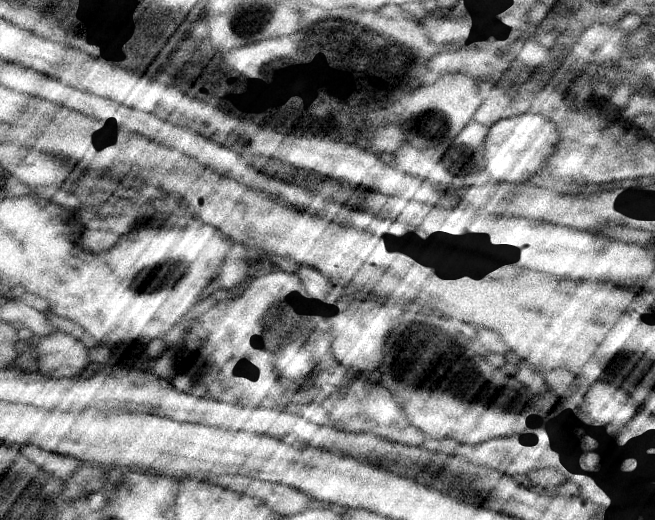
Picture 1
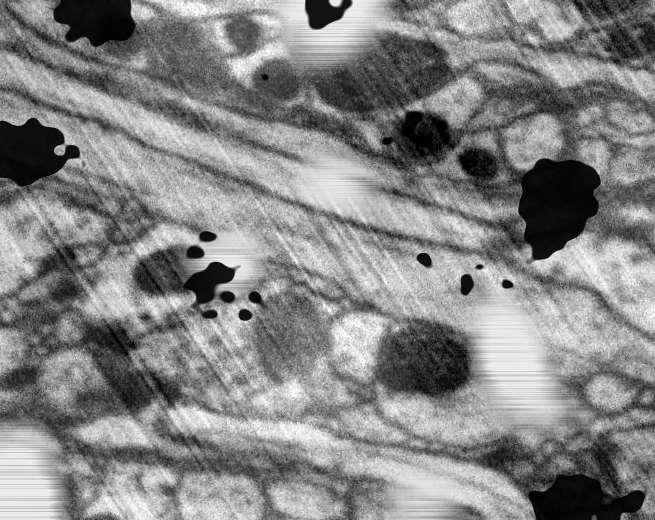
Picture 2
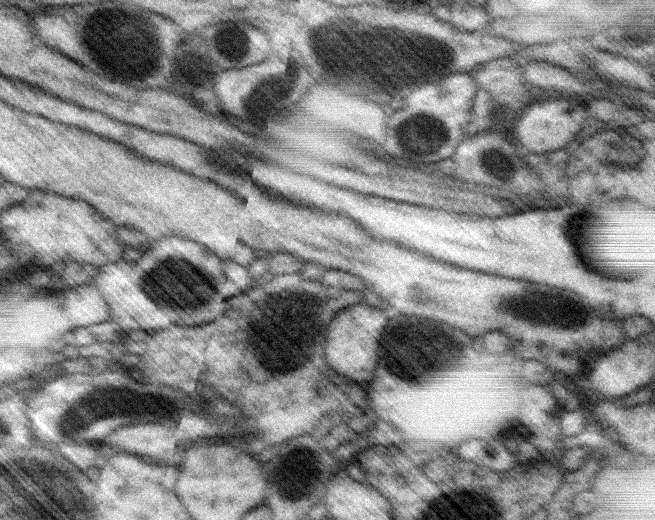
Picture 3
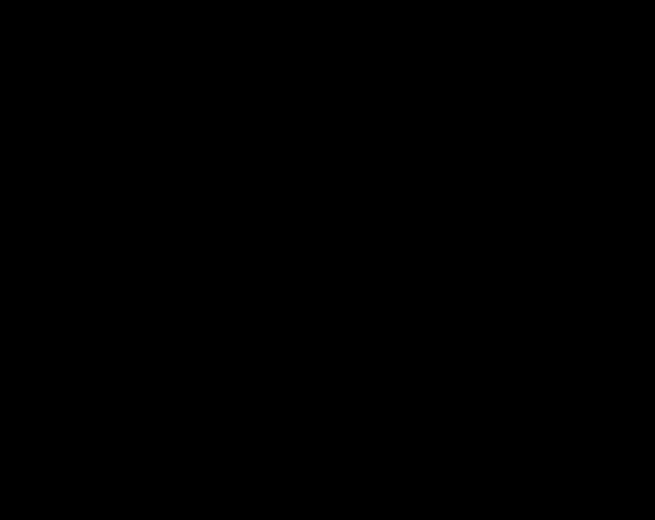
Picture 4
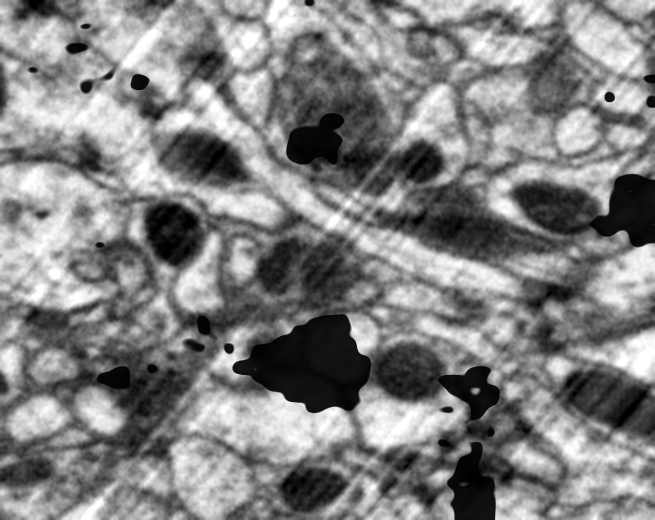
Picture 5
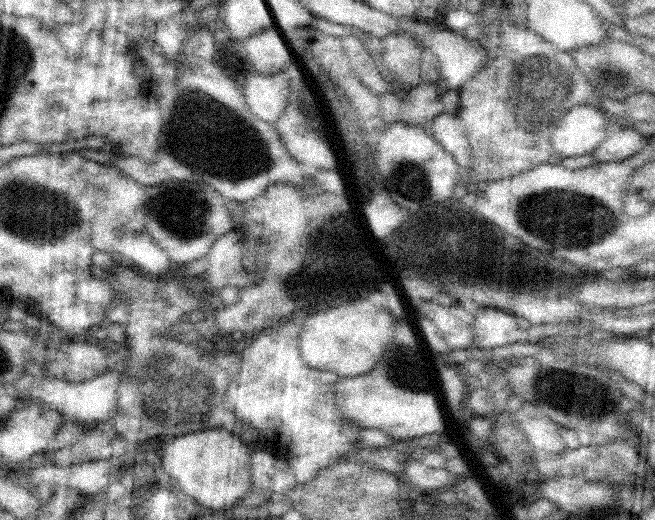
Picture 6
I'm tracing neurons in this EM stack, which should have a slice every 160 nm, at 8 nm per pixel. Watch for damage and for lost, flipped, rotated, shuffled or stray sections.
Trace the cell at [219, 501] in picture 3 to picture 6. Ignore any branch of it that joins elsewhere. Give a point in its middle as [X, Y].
[215, 468]

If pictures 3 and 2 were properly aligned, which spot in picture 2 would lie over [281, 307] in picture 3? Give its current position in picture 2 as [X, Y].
[279, 317]

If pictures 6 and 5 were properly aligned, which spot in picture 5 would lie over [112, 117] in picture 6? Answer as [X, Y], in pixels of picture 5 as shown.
[100, 123]

